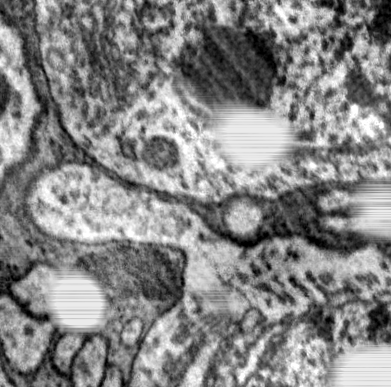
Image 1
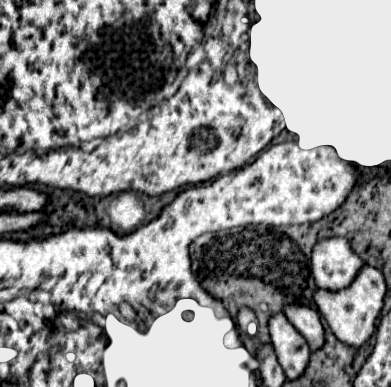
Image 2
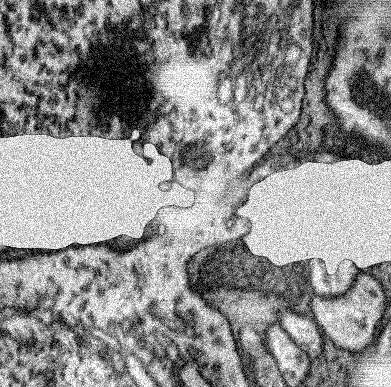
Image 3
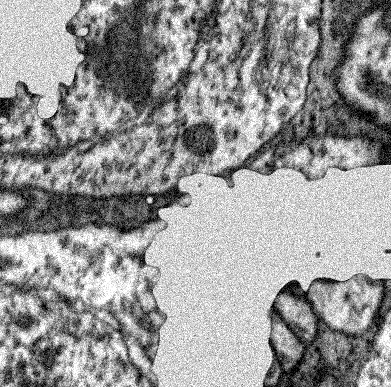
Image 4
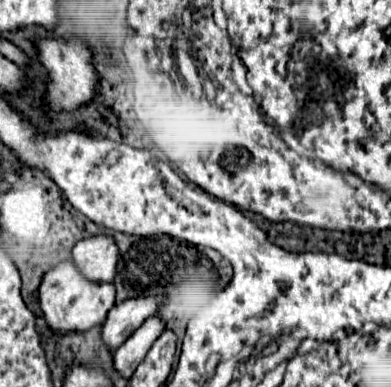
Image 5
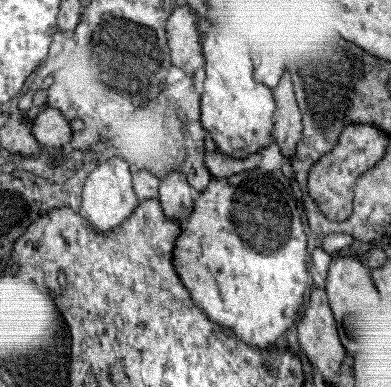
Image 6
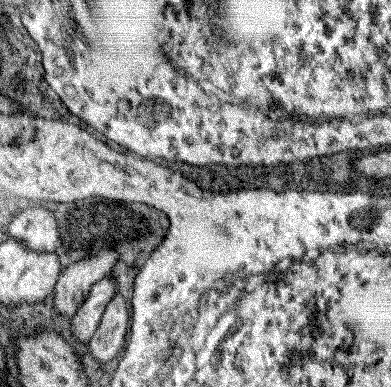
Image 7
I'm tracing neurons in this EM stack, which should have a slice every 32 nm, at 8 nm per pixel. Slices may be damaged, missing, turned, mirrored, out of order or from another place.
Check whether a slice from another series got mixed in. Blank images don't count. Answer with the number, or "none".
6

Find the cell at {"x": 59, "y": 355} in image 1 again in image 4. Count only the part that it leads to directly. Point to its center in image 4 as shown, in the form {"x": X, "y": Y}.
{"x": 297, "y": 313}

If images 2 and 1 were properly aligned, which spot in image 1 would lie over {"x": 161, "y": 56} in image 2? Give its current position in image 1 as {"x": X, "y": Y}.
{"x": 199, "y": 66}

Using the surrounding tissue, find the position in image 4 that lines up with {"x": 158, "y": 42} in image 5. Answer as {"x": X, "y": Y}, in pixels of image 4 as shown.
{"x": 287, "y": 30}

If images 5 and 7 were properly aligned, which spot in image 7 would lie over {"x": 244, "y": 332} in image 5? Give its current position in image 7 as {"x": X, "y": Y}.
{"x": 191, "y": 282}

